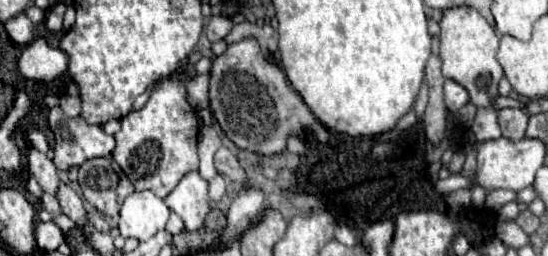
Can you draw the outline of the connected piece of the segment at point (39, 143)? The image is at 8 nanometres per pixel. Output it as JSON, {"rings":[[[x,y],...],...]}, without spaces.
{"rings":[[[29,130],[29,140],[31,140],[31,146],[35,148],[35,150],[39,150],[39,152],[47,152],[49,150],[49,144],[47,144],[47,138],[45,138],[45,134],[43,132],[39,132],[39,130]]]}

